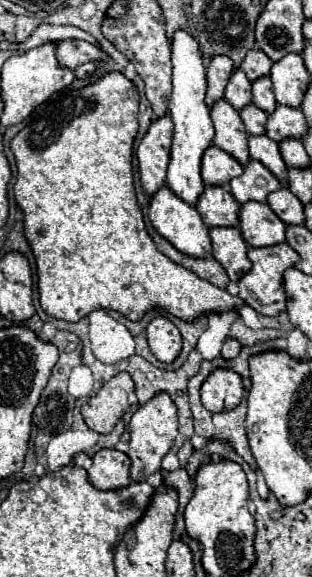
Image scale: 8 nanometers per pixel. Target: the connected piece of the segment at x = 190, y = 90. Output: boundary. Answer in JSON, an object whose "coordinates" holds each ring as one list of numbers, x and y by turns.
{"coordinates":[[177,29,171,41,171,59,173,59,173,95,169,99,169,113,175,123,173,131,173,147,171,147,171,159,167,169,167,185,169,189,187,201,189,205,197,203,197,197,205,189,205,183,201,179,201,157,205,149,213,141,213,123,209,119,209,107,205,103,205,91,207,91,207,77,205,77,205,65,203,55,199,53,199,43,189,31]]}

